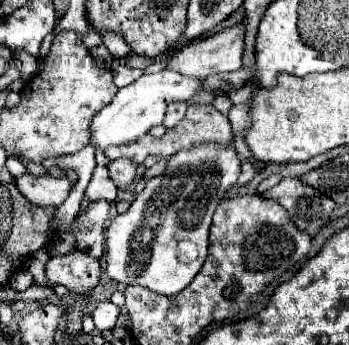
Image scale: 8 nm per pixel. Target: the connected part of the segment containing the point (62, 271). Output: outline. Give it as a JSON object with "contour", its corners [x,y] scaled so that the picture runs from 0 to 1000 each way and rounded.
{"contour":[[[215,725],[192,742],[152,742],[129,777],[129,806],[143,832],[172,823],[215,852],[261,846],[266,829],[284,823],[284,800],[284,754],[238,736],[232,725]]]}

